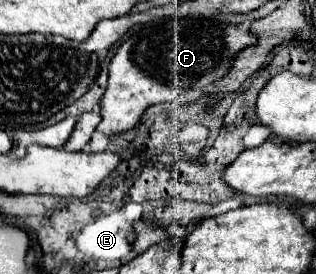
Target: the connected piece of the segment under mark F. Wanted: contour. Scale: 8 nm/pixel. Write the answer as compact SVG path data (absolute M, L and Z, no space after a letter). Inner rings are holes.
M166 17L146 23L140 31L132 33L116 51L108 69L108 89L102 97L102 121L98 111L84 113L74 127L66 151L82 151L90 141L96 125L106 135L116 135L132 129L142 113L156 103L188 105L206 95L208 85L222 79L238 51L254 45L258 39L248 29L222 21L206 21L192 17Z

